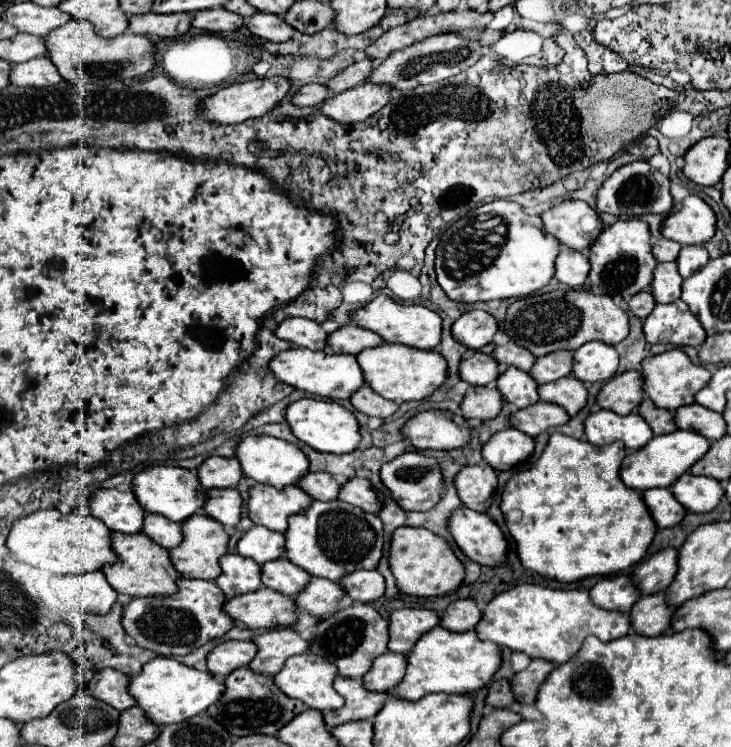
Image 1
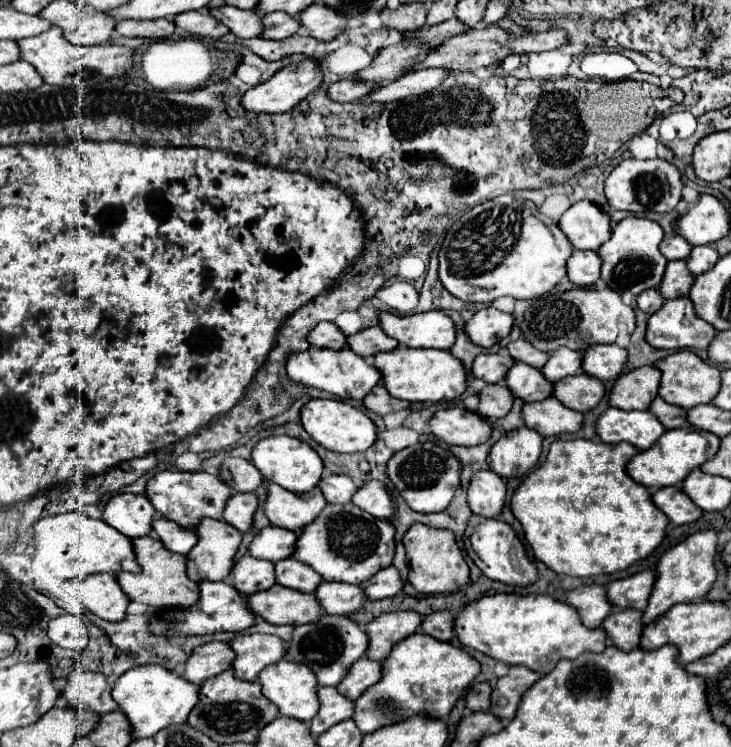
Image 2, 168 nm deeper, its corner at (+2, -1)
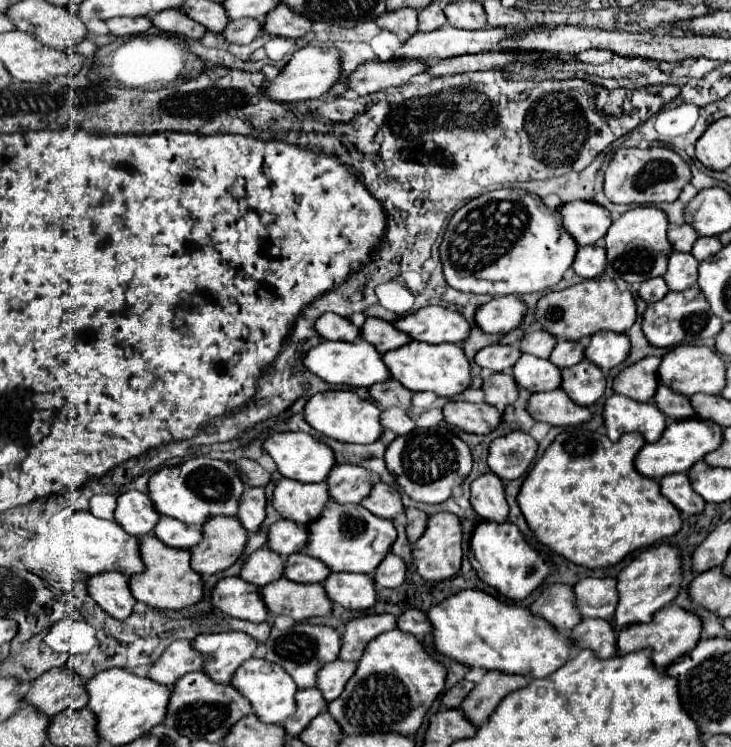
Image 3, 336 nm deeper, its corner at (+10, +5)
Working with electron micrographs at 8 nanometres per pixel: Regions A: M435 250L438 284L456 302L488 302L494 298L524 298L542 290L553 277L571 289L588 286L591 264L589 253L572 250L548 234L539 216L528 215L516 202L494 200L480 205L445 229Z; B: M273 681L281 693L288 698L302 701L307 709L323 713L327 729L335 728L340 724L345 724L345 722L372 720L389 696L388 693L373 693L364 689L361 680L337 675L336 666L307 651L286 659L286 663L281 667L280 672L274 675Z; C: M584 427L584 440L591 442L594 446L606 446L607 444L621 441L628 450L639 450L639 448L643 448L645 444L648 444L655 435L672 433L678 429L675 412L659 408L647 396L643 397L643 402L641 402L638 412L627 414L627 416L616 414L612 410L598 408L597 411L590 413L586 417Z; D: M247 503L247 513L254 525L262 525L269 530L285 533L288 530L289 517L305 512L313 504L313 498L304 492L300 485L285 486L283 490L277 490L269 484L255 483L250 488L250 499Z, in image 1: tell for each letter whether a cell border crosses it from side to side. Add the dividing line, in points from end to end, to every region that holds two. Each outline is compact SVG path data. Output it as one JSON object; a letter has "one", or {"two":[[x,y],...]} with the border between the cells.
{"A":{"two":[[561,245],[554,261],[555,276]]},"B":{"two":[[336,674],[332,688],[344,700],[343,704],[335,709],[326,709],[322,712]]},"C":{"two":[[639,412],[639,415],[655,434]]},"D":"one"}

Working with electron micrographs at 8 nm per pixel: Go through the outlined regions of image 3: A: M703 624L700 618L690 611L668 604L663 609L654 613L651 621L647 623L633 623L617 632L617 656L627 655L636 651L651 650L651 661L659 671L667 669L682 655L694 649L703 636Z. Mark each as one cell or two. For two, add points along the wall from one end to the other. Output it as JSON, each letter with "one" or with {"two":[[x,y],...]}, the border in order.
{"A":"one"}

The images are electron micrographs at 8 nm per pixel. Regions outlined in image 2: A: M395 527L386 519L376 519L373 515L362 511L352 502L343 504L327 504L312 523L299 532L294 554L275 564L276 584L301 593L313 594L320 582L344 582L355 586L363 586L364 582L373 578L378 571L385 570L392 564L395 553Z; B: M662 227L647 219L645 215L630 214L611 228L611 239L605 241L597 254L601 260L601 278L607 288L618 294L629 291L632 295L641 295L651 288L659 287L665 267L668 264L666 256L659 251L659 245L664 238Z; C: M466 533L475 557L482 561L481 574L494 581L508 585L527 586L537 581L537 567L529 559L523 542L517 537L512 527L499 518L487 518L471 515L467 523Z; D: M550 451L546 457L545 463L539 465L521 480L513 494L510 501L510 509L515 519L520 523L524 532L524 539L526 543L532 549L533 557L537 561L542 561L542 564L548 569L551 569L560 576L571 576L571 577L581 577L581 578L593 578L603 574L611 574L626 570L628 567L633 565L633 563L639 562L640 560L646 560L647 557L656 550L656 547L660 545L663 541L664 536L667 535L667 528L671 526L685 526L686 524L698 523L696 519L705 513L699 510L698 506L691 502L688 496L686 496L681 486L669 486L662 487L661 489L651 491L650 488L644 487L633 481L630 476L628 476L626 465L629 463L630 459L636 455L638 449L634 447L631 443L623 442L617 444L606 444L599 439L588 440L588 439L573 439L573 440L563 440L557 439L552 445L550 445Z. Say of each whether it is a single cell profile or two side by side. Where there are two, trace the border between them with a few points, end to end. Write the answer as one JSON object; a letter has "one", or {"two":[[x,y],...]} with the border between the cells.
{"A":{"two":[[291,557],[310,566],[322,579]]},"B":"one","C":"one","D":{"two":[[652,491],[651,500],[653,504],[670,524]]}}

